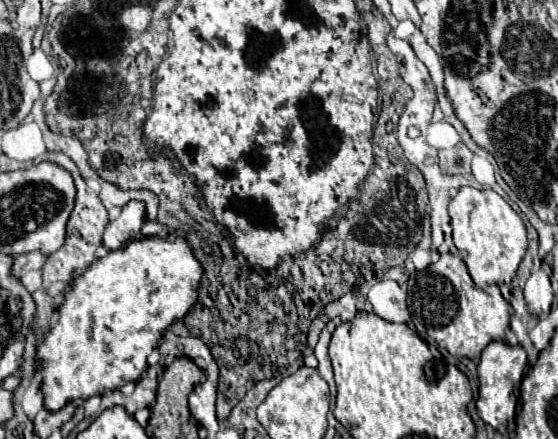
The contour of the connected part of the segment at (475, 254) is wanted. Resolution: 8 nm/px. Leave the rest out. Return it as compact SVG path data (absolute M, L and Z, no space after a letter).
M462 187L448 205L450 225L454 229L454 245L458 247L472 281L478 287L510 284L526 253L526 227L520 215L492 189Z

